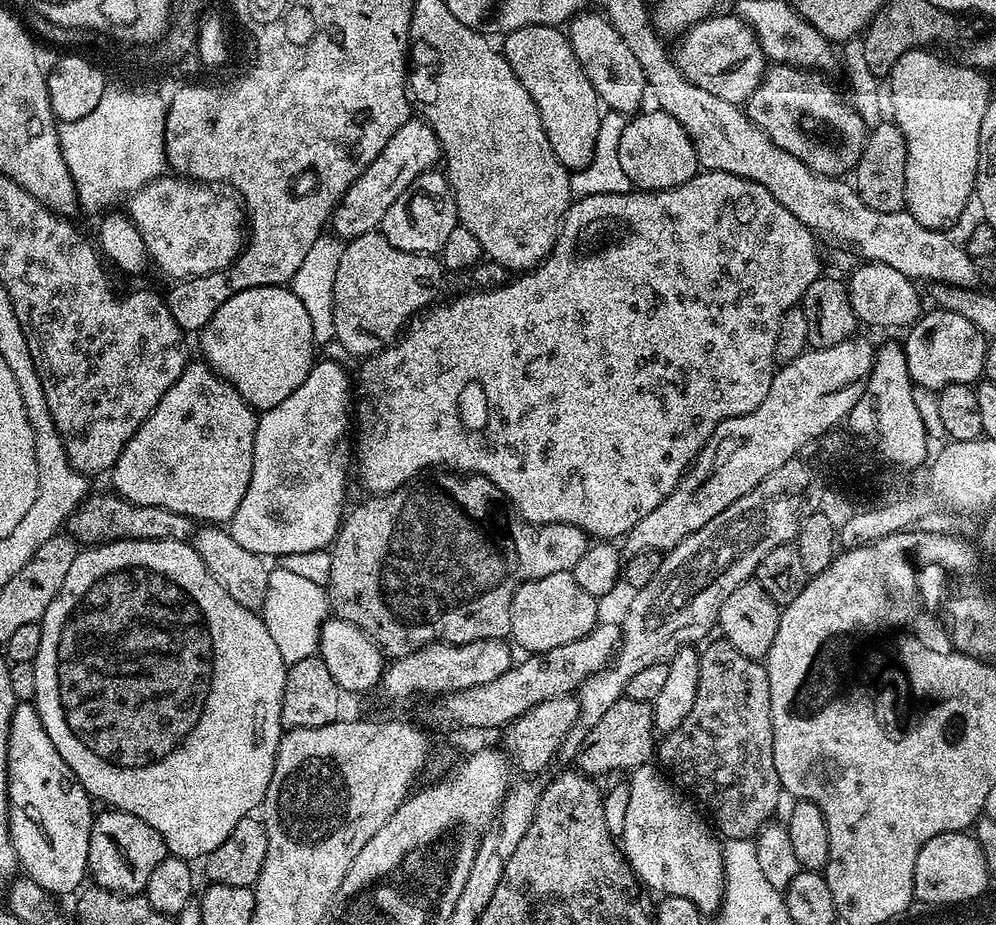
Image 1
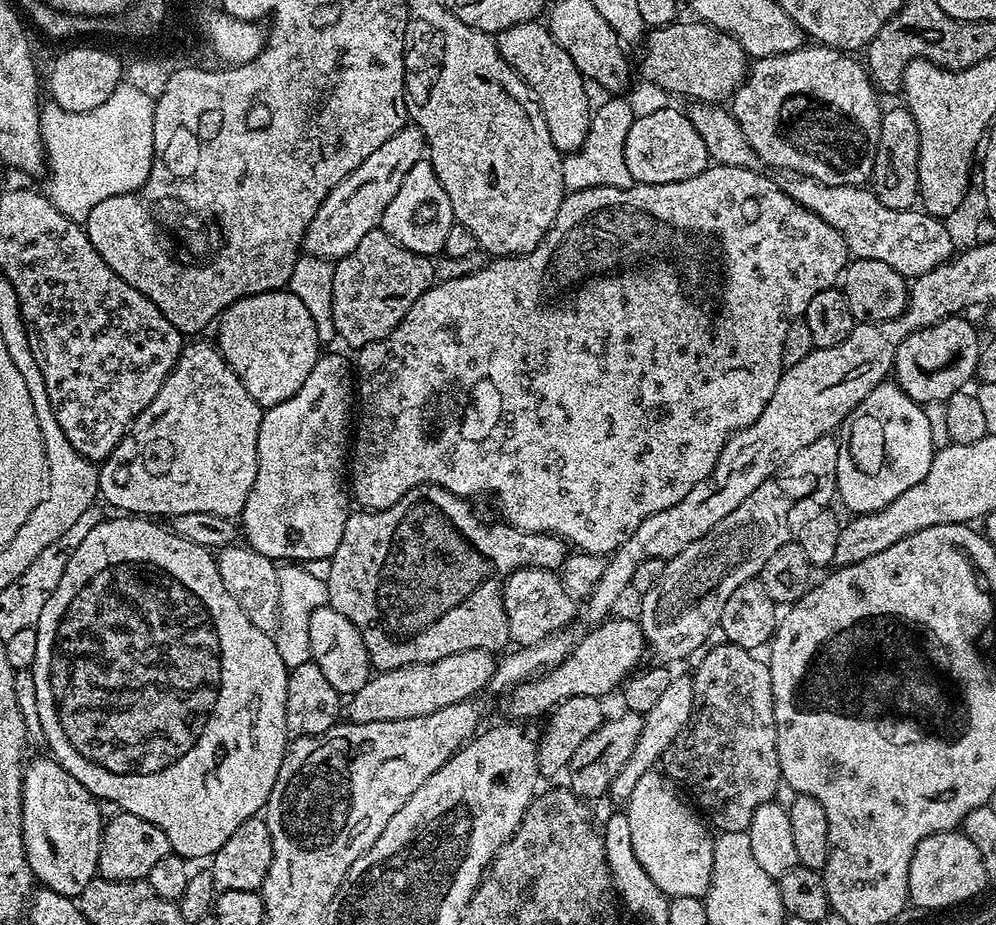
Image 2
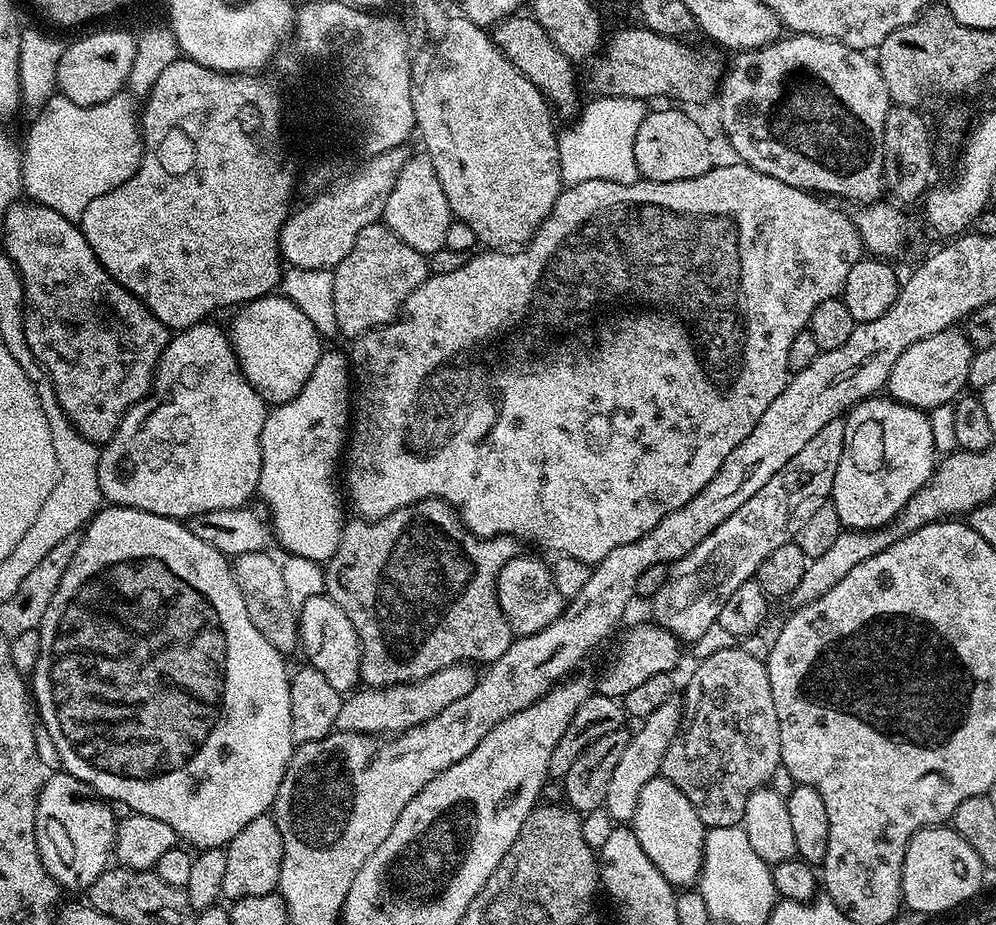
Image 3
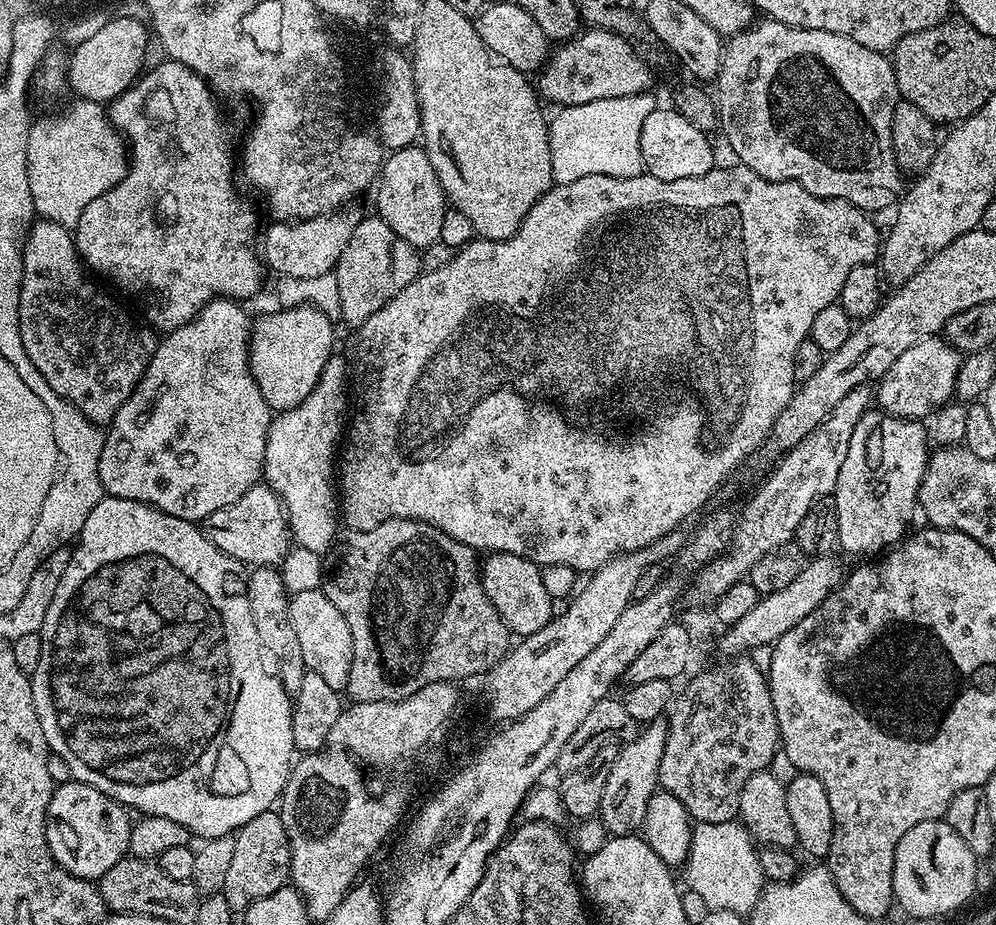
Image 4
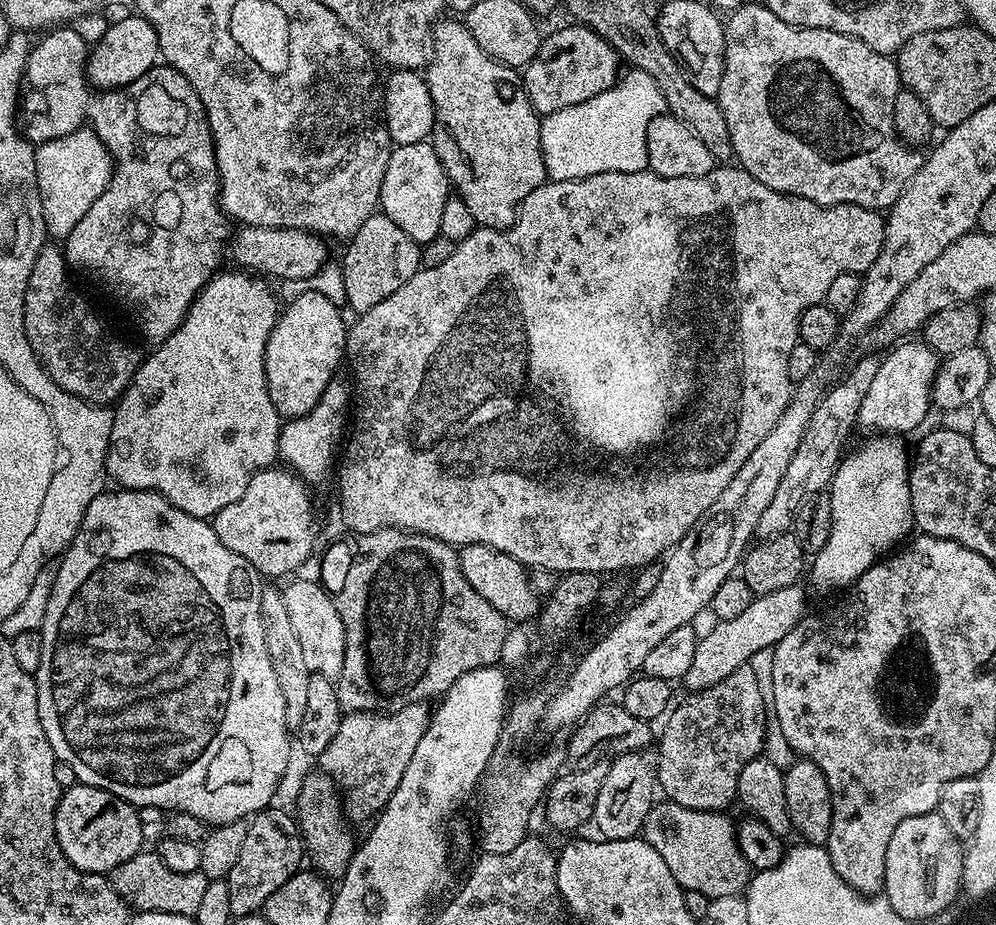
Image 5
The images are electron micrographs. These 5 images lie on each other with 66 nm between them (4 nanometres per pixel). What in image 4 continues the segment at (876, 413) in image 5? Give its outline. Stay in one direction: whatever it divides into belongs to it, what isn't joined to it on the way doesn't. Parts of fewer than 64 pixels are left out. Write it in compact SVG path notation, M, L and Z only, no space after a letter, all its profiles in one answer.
M939 335L914 342L914 346L894 358L894 366L880 377L880 389L877 387L874 392L875 403L891 416L902 416L906 420L920 420L927 412L935 413L953 399L961 359L962 353Z

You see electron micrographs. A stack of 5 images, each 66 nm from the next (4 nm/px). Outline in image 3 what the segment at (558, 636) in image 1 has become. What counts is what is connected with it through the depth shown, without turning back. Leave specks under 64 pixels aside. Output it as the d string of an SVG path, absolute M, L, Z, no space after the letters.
M521 554L515 556L496 578L496 597L502 606L502 614L516 636L538 634L538 630L546 630L550 622L554 622L564 613L566 599L558 594L551 567L532 556Z

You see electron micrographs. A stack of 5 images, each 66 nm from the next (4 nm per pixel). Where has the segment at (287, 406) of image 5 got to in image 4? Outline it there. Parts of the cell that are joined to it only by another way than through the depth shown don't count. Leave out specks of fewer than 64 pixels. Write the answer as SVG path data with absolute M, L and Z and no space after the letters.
M285 308L258 319L252 325L252 339L248 342L248 361L273 413L279 414L296 408L298 402L318 386L326 362L334 355L332 348L332 328L334 321L326 318L317 308Z

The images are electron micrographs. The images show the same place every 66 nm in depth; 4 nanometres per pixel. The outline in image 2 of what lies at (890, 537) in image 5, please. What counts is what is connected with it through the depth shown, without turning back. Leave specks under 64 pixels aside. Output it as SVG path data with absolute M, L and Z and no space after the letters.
M885 382L874 386L862 402L848 417L845 418L838 432L838 458L834 462L834 484L840 500L849 508L849 513L877 512L898 494L906 494L910 486L918 486L922 478L926 478L926 470L930 470L930 462L934 455L934 445L931 438L930 418L925 409L902 391L895 382Z

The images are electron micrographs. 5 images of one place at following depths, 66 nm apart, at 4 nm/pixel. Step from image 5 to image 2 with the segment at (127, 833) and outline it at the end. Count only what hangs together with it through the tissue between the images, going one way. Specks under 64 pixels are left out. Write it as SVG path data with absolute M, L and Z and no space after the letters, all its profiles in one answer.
M43 754L24 765L22 834L32 875L43 887L79 898L98 876L102 819L95 796L51 755Z

